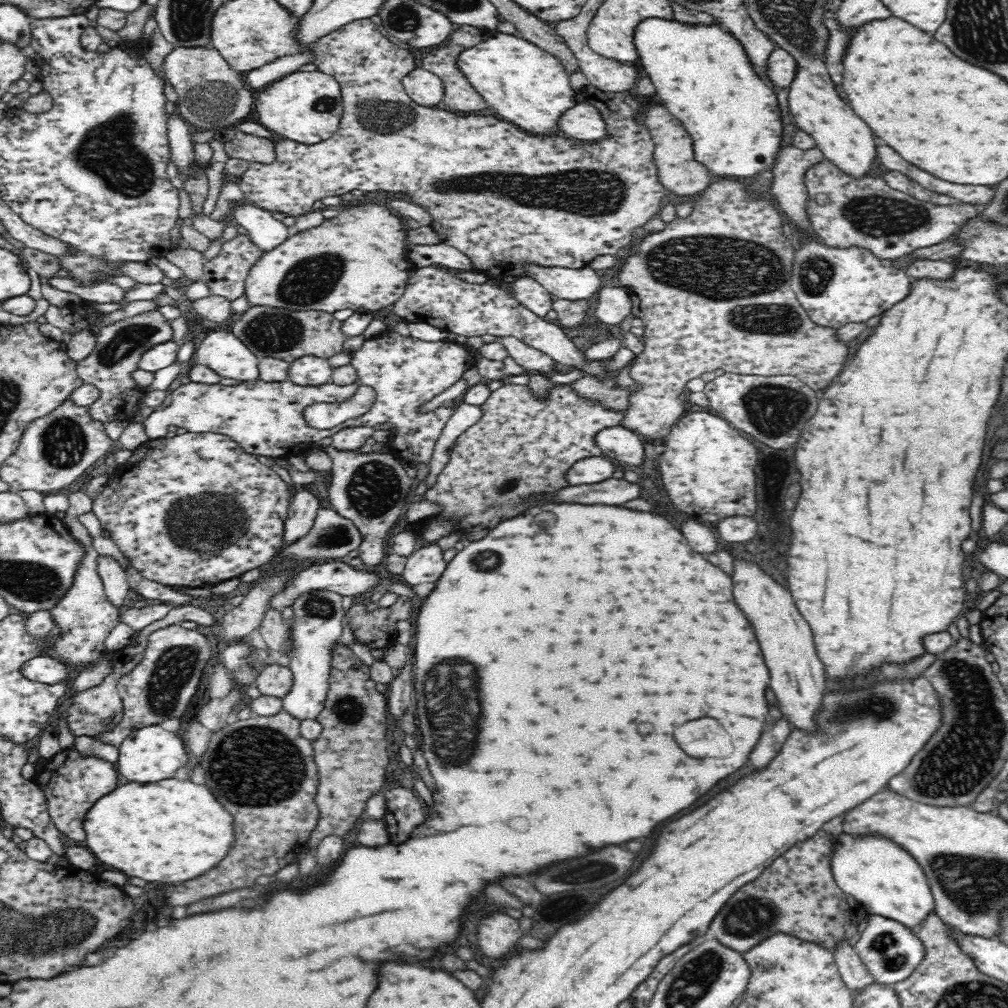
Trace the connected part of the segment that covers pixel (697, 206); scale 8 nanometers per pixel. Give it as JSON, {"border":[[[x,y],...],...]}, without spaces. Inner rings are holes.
{"border":[[[720,177],[716,182],[708,185],[708,188],[698,194],[695,199],[694,208],[686,218],[676,217],[668,222],[664,230],[653,233],[645,233],[642,242],[638,244],[638,252],[628,256],[624,262],[617,262],[618,277],[612,280],[608,286],[618,286],[628,289],[632,297],[631,313],[636,319],[643,321],[644,335],[642,343],[644,350],[633,358],[633,364],[629,375],[636,381],[633,393],[629,396],[628,408],[625,410],[624,418],[620,420],[620,425],[631,431],[637,430],[642,433],[652,443],[662,442],[670,429],[684,415],[686,403],[680,399],[686,385],[690,380],[701,378],[704,372],[714,372],[722,368],[725,372],[734,374],[756,374],[757,376],[792,376],[804,382],[809,388],[821,392],[830,386],[831,382],[840,376],[847,360],[850,358],[849,348],[846,343],[838,341],[836,330],[820,327],[814,321],[809,320],[808,313],[796,298],[792,290],[792,267],[795,250],[792,242],[784,236],[782,224],[785,221],[784,215],[778,212],[778,207],[774,205],[768,194],[754,195],[748,191],[750,180],[734,179],[732,177]]]}

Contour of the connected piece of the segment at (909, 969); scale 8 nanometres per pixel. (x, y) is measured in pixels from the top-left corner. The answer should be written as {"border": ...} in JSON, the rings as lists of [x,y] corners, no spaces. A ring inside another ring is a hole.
{"border":[[[871,914],[867,921],[868,926],[862,930],[854,947],[875,982],[892,986],[907,979],[926,956],[926,947],[920,937],[904,924],[884,916]]]}

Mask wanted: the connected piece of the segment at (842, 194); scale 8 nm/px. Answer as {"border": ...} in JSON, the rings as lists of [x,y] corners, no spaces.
{"border":[[[826,158],[811,166],[804,175],[808,191],[807,213],[815,234],[828,247],[860,247],[870,249],[878,259],[898,259],[927,246],[938,244],[958,232],[966,220],[980,213],[980,208],[972,203],[954,202],[950,205],[929,203],[908,193],[890,188],[883,178],[847,175]]]}

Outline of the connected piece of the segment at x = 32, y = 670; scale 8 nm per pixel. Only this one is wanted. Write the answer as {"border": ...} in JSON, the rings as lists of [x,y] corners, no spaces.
{"border":[[[45,653],[27,660],[22,664],[22,675],[36,682],[44,682],[44,684],[60,684],[64,680],[73,679],[77,671],[74,668],[62,663],[62,661]]]}

